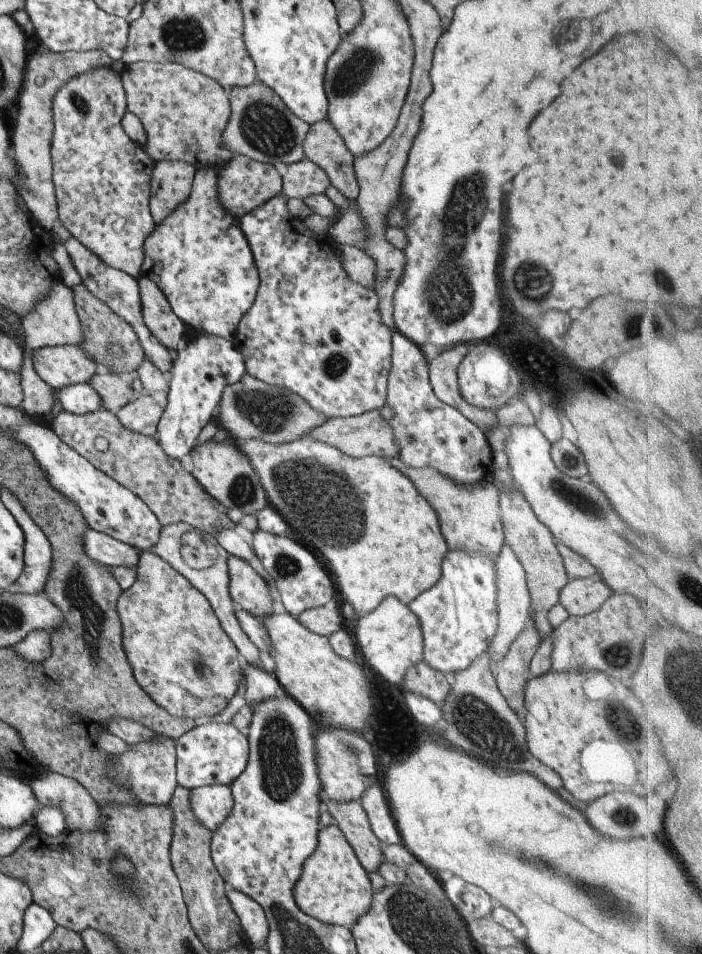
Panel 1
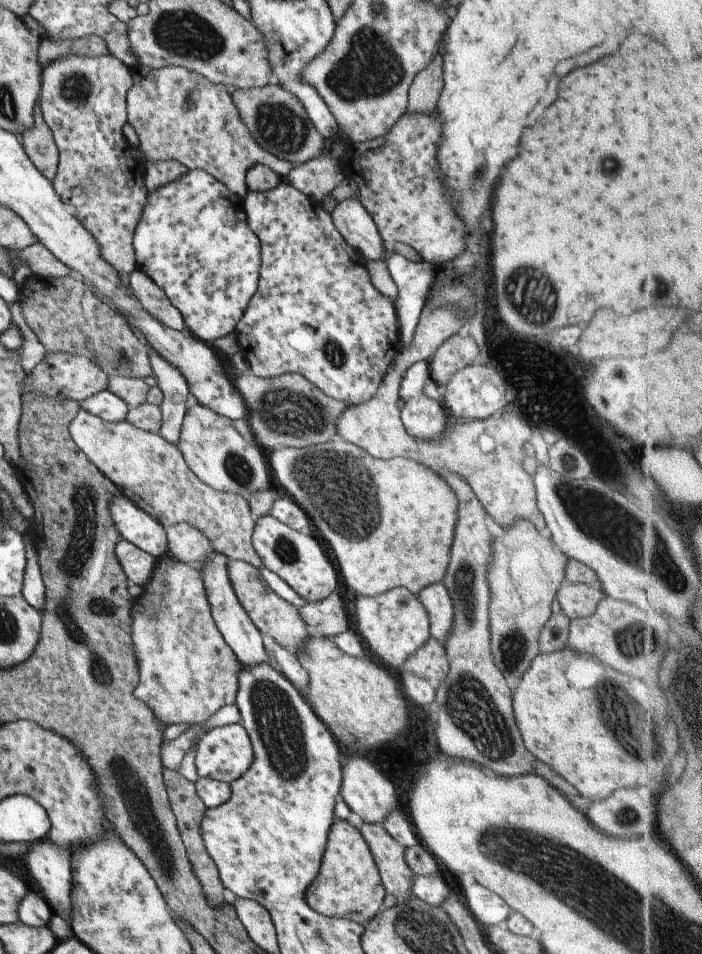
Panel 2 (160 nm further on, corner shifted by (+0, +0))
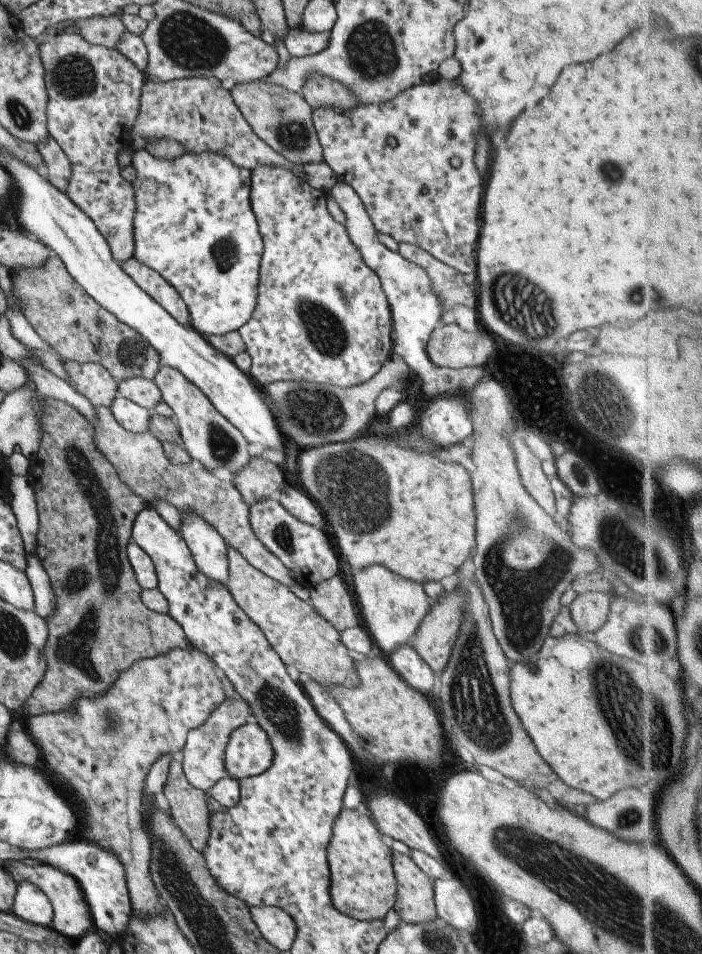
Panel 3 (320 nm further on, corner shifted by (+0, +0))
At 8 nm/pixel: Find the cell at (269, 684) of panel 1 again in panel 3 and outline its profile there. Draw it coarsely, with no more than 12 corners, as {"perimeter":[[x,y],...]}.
{"perimeter":[[181,511],[179,534],[199,572],[225,585],[227,546],[195,513]]}

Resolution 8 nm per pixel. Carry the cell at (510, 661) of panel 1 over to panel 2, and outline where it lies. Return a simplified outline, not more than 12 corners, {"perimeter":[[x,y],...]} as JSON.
{"perimeter":[[529,519],[491,521],[490,651],[512,683],[568,556]]}

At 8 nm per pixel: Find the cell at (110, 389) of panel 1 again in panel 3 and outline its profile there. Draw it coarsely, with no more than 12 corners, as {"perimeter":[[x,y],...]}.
{"perimeter":[[117,382],[116,394],[148,410],[162,400],[154,382]]}

